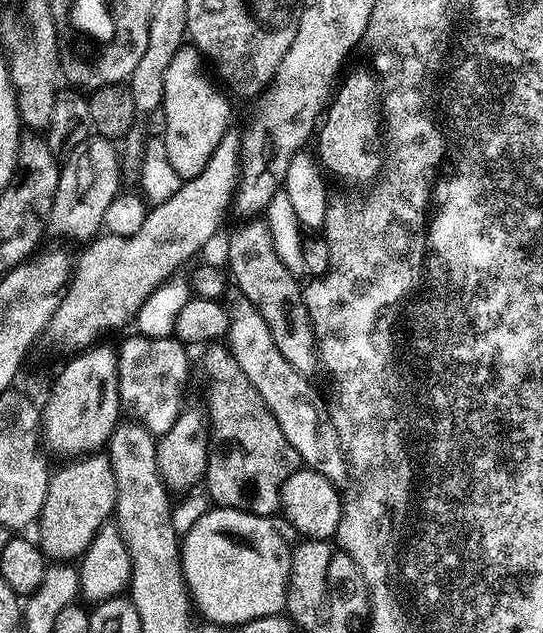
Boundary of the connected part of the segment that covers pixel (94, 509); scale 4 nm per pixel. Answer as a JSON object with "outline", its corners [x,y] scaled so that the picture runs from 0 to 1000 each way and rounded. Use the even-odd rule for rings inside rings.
{"outline":[[[195,717],[133,724],[92,752],[83,798],[68,821],[68,856],[94,886],[138,886],[164,867],[171,848],[206,818],[215,785],[208,735]]]}

